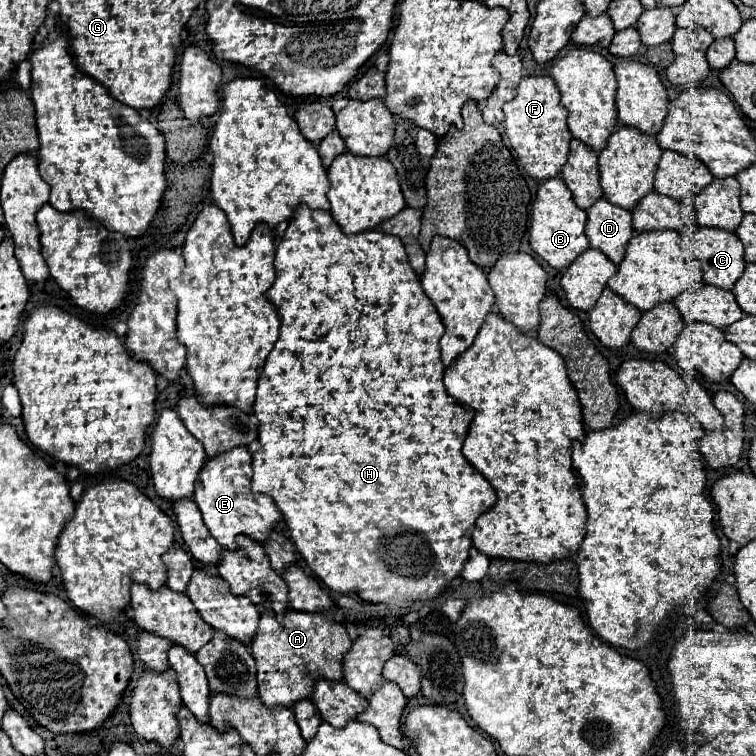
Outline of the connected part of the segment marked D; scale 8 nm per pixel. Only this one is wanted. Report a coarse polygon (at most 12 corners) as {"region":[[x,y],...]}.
{"region":[[601,197],[587,209],[591,247],[617,265],[633,237],[631,213]]}

